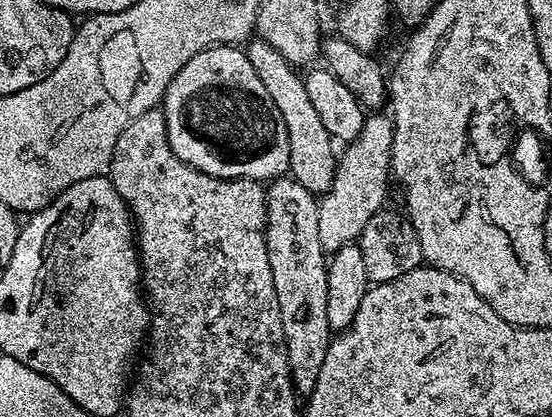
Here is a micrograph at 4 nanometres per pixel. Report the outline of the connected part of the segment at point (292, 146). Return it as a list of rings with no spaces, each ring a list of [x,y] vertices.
[[[254,39],[245,46],[244,49],[248,63],[252,63],[252,67],[256,67],[256,75],[260,75],[260,83],[264,83],[268,95],[276,103],[276,111],[280,111],[280,115],[284,119],[284,127],[288,131],[288,151],[290,152],[289,176],[294,178],[296,183],[300,183],[300,187],[304,187],[309,193],[321,195],[327,193],[332,187],[334,176],[336,175],[336,167],[338,166],[338,157],[336,156],[336,142],[331,137],[328,127],[324,127],[324,122],[320,120],[320,115],[316,115],[316,107],[312,107],[312,99],[308,99],[308,91],[306,90],[306,82],[303,74],[299,72],[295,66],[288,63],[288,59],[284,59],[284,55],[280,55],[280,51],[276,51],[276,47],[272,47],[272,43],[261,39]]]

